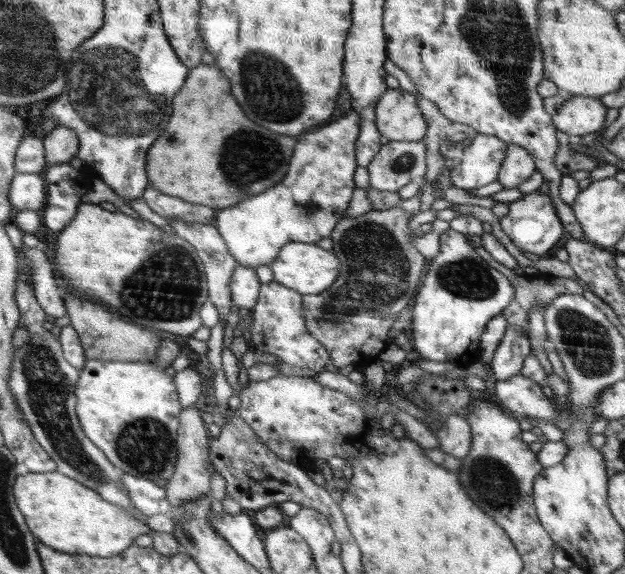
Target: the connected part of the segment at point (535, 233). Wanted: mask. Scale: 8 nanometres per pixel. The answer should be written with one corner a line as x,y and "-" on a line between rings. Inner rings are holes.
544,188
525,194
519,200
508,203
507,215
499,221
503,232
509,236
511,242
521,251
529,251
533,254
545,254
553,244
561,240
564,233
564,222
561,222
556,212
555,204

